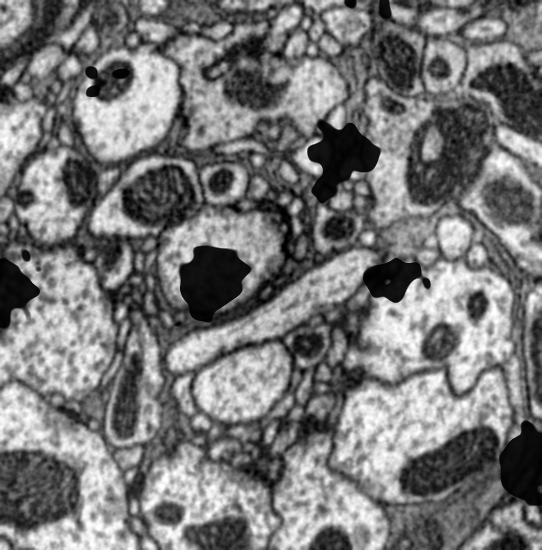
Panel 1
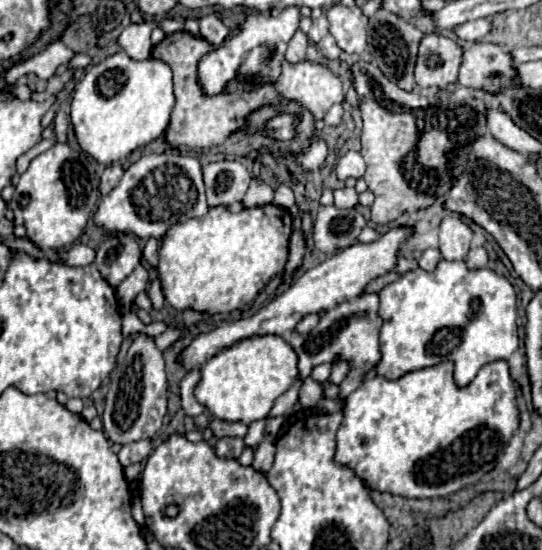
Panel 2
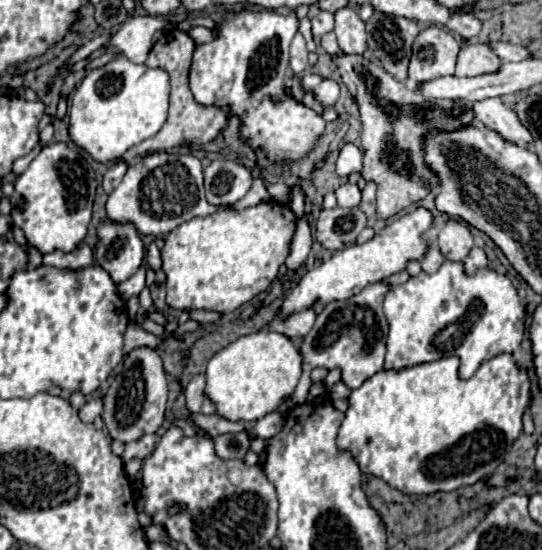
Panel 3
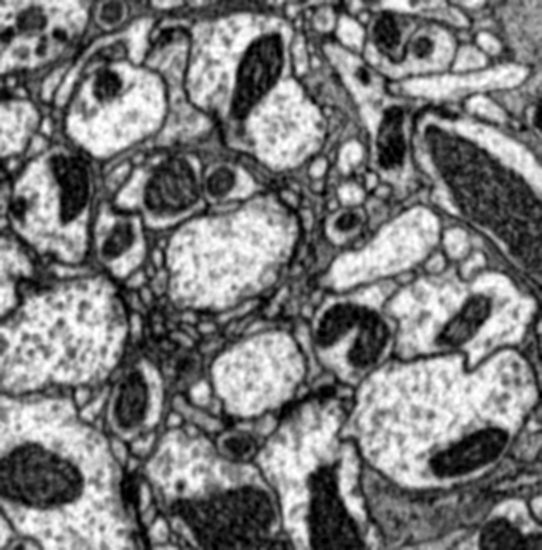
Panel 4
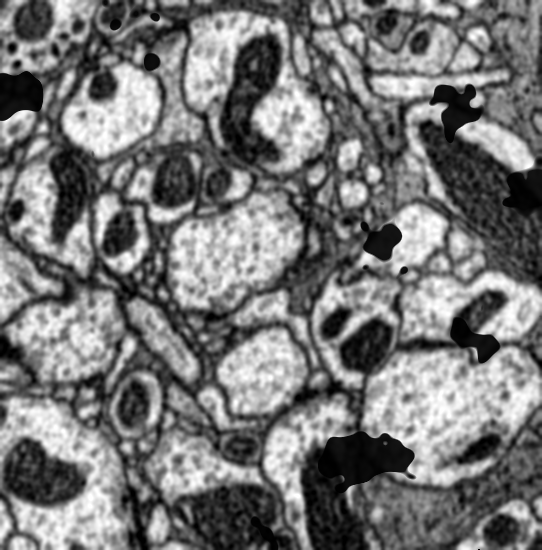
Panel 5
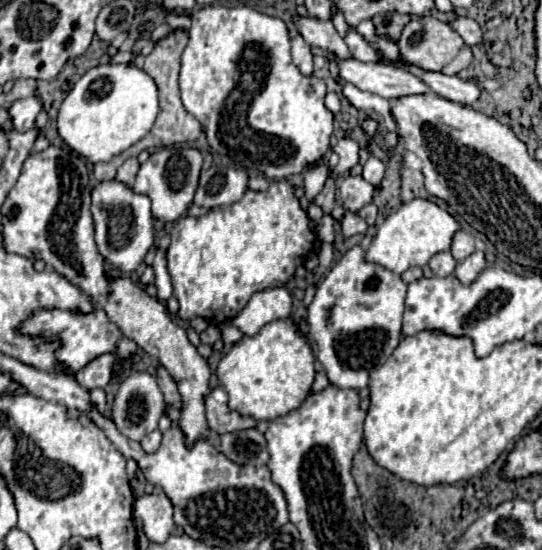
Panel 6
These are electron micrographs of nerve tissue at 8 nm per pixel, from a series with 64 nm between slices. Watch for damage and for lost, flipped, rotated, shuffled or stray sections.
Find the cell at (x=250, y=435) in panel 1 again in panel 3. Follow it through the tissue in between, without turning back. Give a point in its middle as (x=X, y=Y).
(x=215, y=425)

